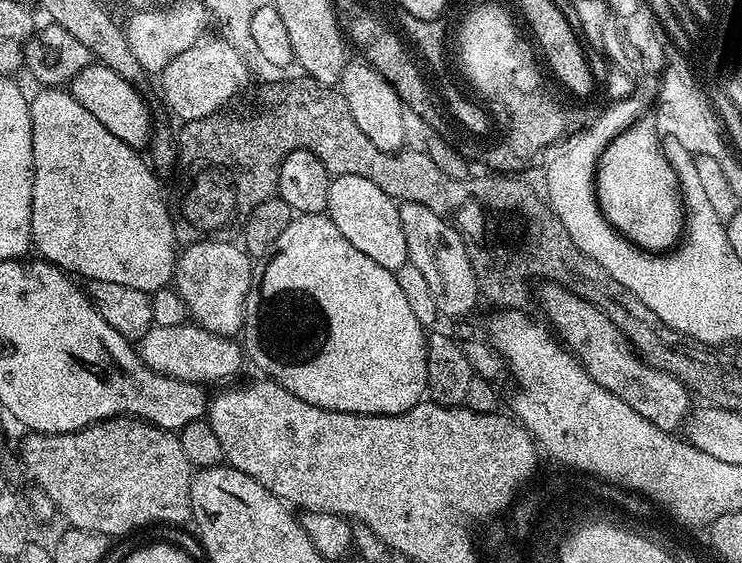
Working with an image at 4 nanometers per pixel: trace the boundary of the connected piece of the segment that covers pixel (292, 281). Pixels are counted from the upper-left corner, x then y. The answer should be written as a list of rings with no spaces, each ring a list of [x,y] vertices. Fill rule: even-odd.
[[[300,214],[282,230],[282,238],[278,238],[274,251],[263,261],[264,269],[259,269],[252,288],[248,291],[244,307],[244,326],[242,329],[242,346],[249,361],[252,360],[261,368],[263,375],[277,382],[286,390],[304,402],[310,402],[319,408],[335,412],[350,412],[352,414],[370,414],[371,416],[393,416],[410,410],[415,404],[425,399],[428,390],[428,346],[426,343],[426,328],[414,318],[410,305],[402,295],[398,286],[398,278],[394,272],[386,270],[386,266],[378,266],[374,258],[366,258],[362,250],[350,246],[342,230],[334,226],[327,214]]]

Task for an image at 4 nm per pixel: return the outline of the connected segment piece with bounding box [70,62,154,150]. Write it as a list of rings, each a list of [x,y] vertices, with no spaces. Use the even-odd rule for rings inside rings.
[[[93,62],[71,80],[70,91],[90,110],[90,114],[94,114],[94,118],[98,118],[98,122],[102,122],[102,126],[106,126],[106,130],[110,130],[110,134],[114,134],[114,138],[122,138],[122,142],[137,150],[149,147],[154,136],[152,112],[140,93],[141,89],[131,80],[122,78],[122,74],[114,74],[114,70],[105,64]]]

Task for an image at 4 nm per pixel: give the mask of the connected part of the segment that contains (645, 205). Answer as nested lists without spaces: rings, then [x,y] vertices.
[[[655,119],[635,120],[630,127],[622,130],[622,134],[618,134],[618,138],[609,142],[606,150],[602,150],[600,161],[596,164],[596,200],[600,203],[600,213],[629,244],[635,244],[646,252],[664,254],[681,243],[686,231],[684,195],[680,193],[674,166],[670,166],[664,153],[662,133]]]

